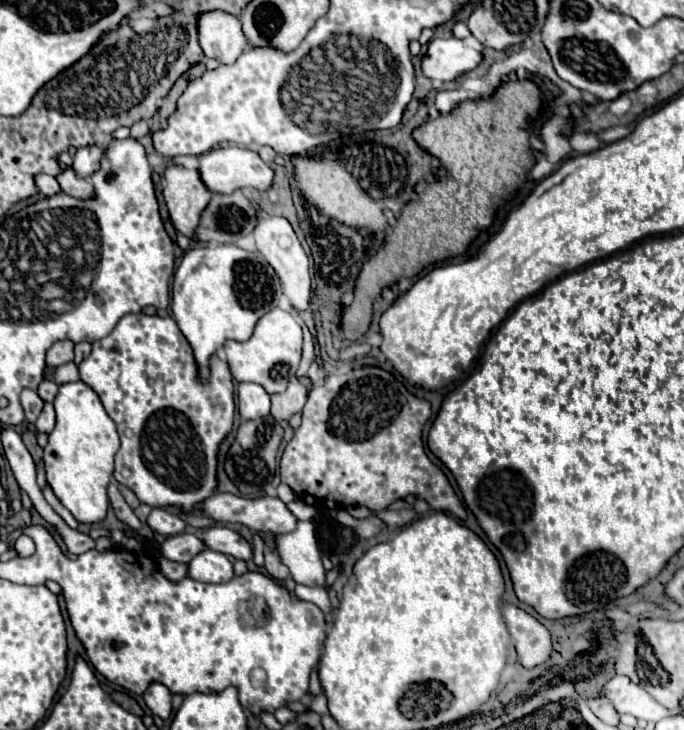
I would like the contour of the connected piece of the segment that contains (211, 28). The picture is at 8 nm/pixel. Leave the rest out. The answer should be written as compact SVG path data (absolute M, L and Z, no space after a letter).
M223 10L197 14L197 38L205 58L215 58L221 64L233 64L247 48L239 18Z

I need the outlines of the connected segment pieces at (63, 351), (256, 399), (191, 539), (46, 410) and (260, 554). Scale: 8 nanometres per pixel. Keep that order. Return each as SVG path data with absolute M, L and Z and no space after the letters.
M59 340L47 350L45 364L49 368L57 368L61 364L67 364L73 360L73 342L71 340Z
M239 384L237 388L237 410L241 420L263 418L271 410L269 394L259 384Z
M177 534L177 536L169 536L161 546L159 552L163 558L173 560L173 562L181 562L187 564L195 554L199 554L205 548L205 544L193 536L193 534Z
M45 402L41 414L39 414L37 422L35 422L35 428L37 428L37 432L45 432L45 434L49 434L53 426L55 426L55 408L53 408L51 402Z
M253 534L253 560L258 567L264 566L265 544L258 534Z

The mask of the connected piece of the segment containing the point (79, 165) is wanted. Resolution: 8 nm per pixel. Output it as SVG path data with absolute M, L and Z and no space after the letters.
M101 146L79 148L77 154L73 156L73 162L71 162L71 170L75 172L75 176L77 178L89 178L93 172L97 172L101 154L103 154Z

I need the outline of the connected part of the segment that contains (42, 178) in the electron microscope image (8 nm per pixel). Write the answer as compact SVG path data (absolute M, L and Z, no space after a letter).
M39 174L39 176L35 176L35 182L37 182L37 188L39 188L39 194L43 194L43 196L53 196L53 194L61 192L59 182L53 176Z

